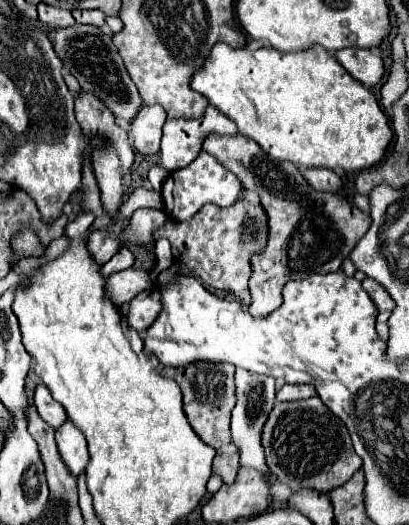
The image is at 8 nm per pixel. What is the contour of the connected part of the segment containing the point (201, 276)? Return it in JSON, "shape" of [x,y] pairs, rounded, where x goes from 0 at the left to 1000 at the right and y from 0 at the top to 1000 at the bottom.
{"shape":[[[584,379],[575,390],[540,398],[531,390],[496,390],[462,421],[408,417],[394,436],[384,436],[379,455],[408,455],[418,463],[423,490],[443,497],[496,543],[531,554],[560,554],[584,566],[594,585],[609,581],[609,524],[614,486],[633,482],[653,459],[653,417],[638,390],[619,390]]]}

